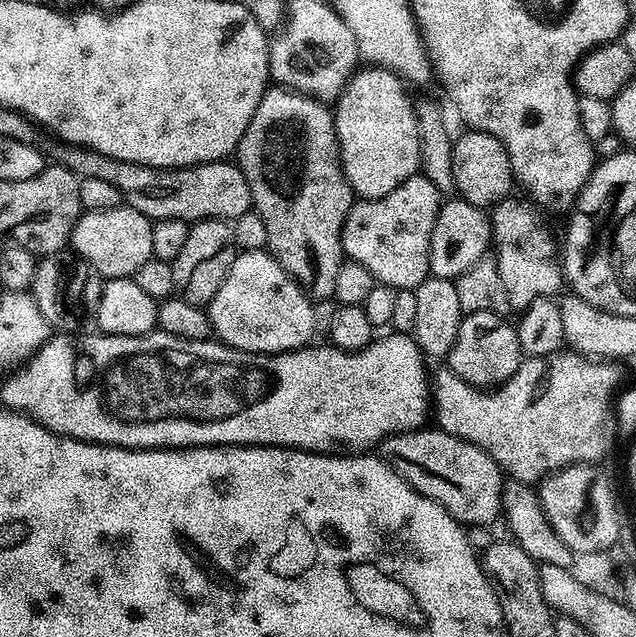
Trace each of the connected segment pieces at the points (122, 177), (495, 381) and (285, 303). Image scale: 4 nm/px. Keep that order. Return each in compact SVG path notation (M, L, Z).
M76 150L71 154L73 156L66 160L66 164L73 172L86 180L98 178L102 182L110 182L120 192L127 207L141 212L147 220L153 222L162 220L235 222L254 208L250 182L236 162L199 164L197 168L161 170L118 162L87 150Z
M479 312L473 316L465 315L460 325L460 333L456 339L454 350L446 358L447 367L458 378L477 390L496 390L517 379L522 367L520 351L520 333L512 328L503 316L495 316L492 312Z
M267 251L246 252L237 255L237 260L233 262L232 269L228 272L228 277L220 284L220 289L216 292L216 297L212 300L212 305L207 305L206 311L208 319L212 321L212 332L217 336L219 343L238 352L250 352L253 356L281 356L284 352L299 352L301 349L309 347L316 336L316 308L313 297L297 281L289 276L287 270L277 262Z

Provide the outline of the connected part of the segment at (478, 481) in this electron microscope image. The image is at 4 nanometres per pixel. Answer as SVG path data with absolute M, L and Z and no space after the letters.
M428 431L402 432L388 437L379 445L379 459L397 472L418 495L439 504L461 525L499 521L504 510L502 489L506 483L500 465L467 440Z

